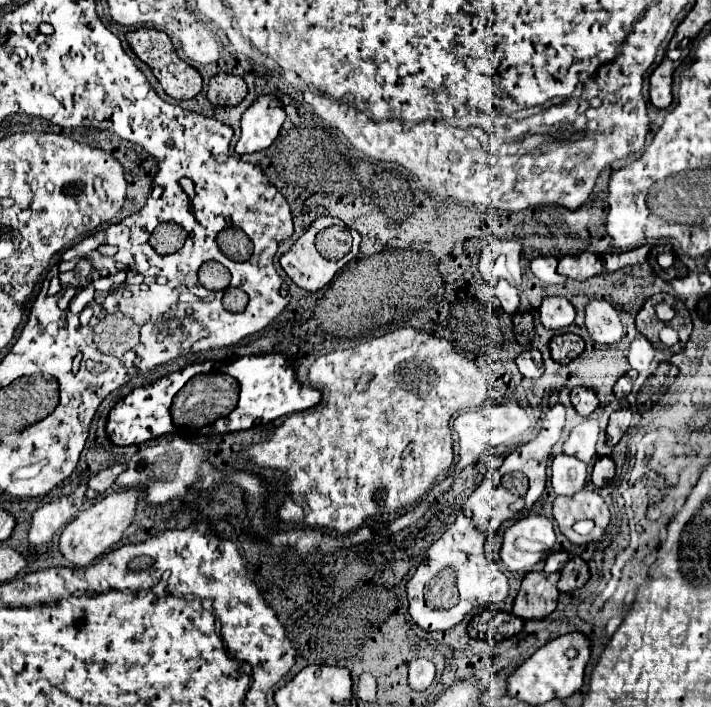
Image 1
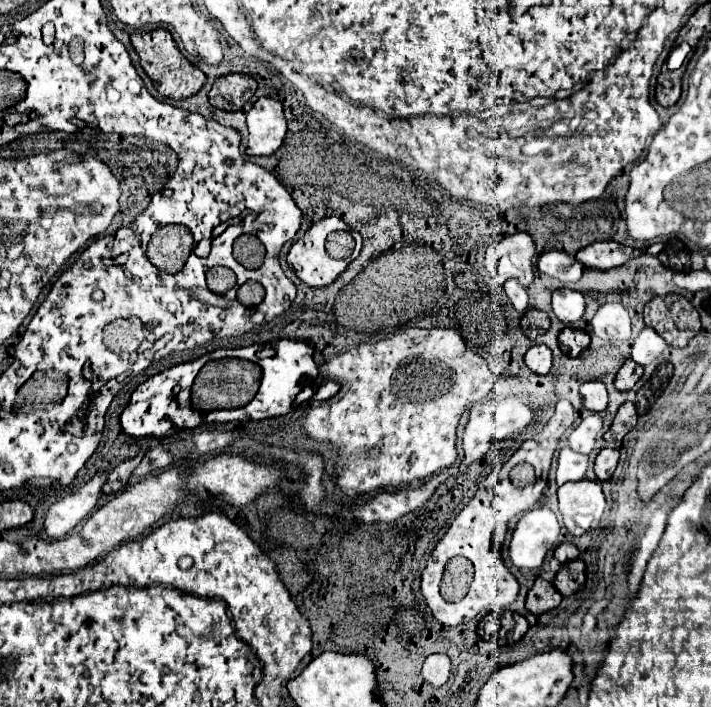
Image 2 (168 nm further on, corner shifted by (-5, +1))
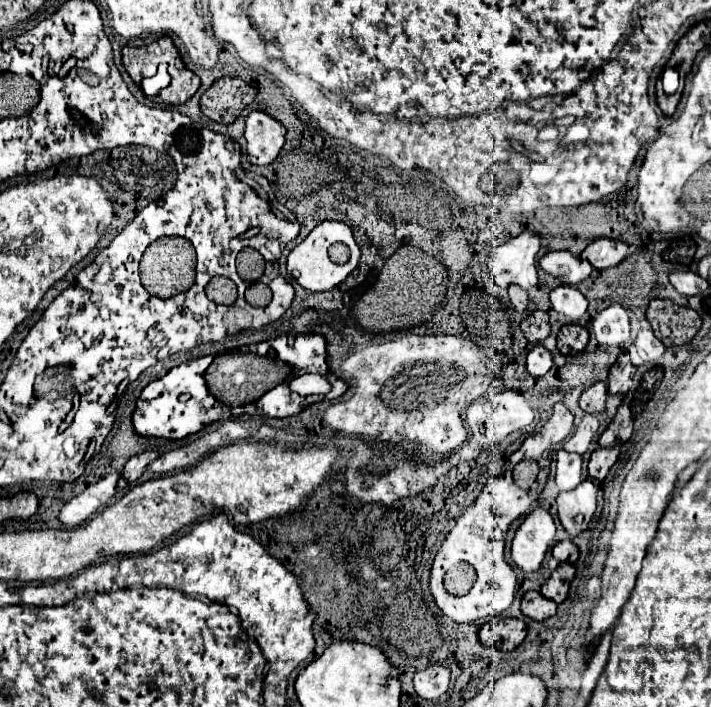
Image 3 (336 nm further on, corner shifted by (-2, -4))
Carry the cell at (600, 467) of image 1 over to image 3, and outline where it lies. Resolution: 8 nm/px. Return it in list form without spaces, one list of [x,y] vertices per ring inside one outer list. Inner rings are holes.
[[[595,448],[589,460],[589,476],[595,480],[603,480],[609,468],[617,462],[619,450],[617,448]]]

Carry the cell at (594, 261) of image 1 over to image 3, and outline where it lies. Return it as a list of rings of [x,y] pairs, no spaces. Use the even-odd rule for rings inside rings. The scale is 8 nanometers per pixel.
[[[597,238],[595,242],[591,242],[583,252],[581,258],[589,260],[597,270],[609,268],[609,266],[617,266],[623,258],[627,258],[629,254],[637,252],[639,246],[621,242],[621,240],[611,240],[611,238]]]

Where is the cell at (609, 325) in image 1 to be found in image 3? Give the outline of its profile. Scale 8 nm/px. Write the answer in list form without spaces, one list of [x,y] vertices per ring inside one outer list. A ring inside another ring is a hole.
[[[611,304],[593,320],[593,336],[603,346],[623,346],[629,340],[629,316],[619,304]]]

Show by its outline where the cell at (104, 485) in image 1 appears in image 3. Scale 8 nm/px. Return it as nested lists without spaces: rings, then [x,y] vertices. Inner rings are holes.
[[[155,450],[133,456],[133,458],[125,464],[125,468],[123,468],[123,480],[135,482],[139,476],[143,476],[143,472],[147,470],[147,466],[149,466],[155,458],[159,458],[159,452],[155,452]]]

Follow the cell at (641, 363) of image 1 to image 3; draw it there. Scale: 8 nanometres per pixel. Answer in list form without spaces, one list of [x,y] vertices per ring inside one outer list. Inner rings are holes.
[[[651,328],[641,330],[637,334],[637,340],[633,342],[633,346],[629,348],[631,362],[635,366],[641,366],[645,362],[651,362],[651,360],[659,358],[663,352],[665,352],[665,346],[663,346],[663,342],[659,338],[655,338],[655,334],[653,334]]]

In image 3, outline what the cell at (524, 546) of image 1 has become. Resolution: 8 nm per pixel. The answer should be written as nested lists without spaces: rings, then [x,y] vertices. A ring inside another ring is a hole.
[[[535,508],[527,514],[515,532],[511,558],[523,572],[537,572],[547,548],[555,540],[555,522],[545,508]]]

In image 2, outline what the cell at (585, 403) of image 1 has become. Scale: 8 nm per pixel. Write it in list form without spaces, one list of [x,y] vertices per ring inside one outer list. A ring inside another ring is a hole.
[[[588,381],[580,385],[580,397],[582,403],[588,411],[600,413],[606,409],[608,405],[608,393],[606,393],[606,385],[600,381]]]

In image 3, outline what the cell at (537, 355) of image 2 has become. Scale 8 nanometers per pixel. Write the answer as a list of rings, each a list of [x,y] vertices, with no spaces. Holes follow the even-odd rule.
[[[537,344],[529,354],[527,354],[527,372],[533,376],[543,376],[549,372],[553,364],[551,352],[547,348],[543,348],[541,344]]]

